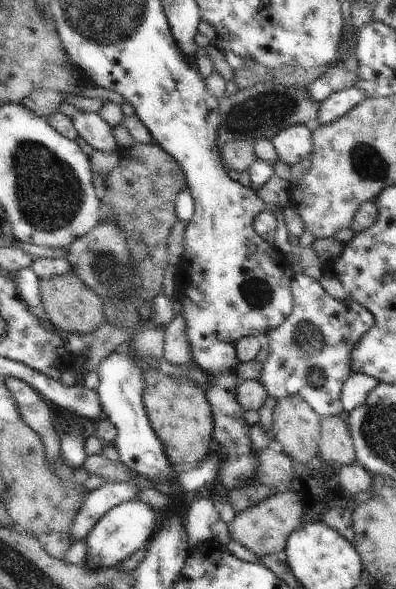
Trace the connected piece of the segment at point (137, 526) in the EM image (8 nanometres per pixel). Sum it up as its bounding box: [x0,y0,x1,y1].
[85,500,161,571]

